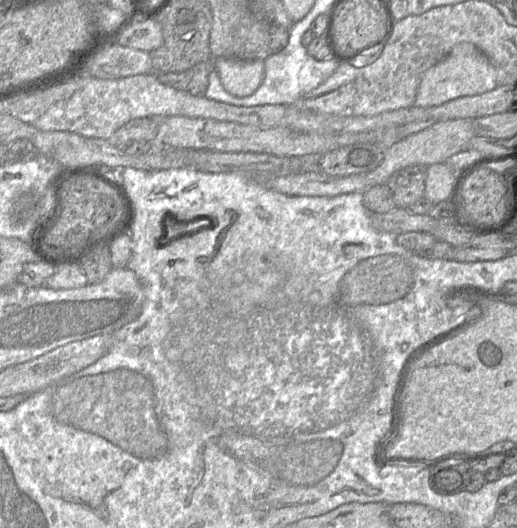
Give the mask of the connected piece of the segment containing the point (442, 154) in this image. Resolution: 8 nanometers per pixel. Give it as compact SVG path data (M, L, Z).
M458 118L445 121L436 121L423 130L394 143L387 152L383 162L367 175L372 181L385 180L393 171L412 165L430 166L444 163L452 155L469 148L470 141L476 137L475 118Z

